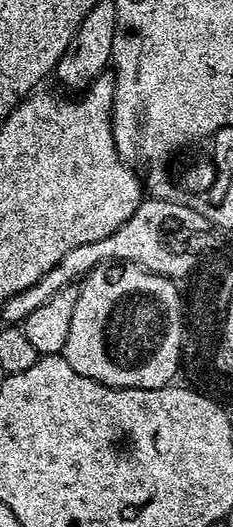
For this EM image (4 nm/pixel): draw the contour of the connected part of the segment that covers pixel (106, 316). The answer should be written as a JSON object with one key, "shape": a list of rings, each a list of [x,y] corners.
{"shape":[[[110,261],[94,267],[80,280],[71,333],[67,333],[63,354],[71,369],[108,387],[155,389],[170,386],[176,380],[173,378],[177,375],[177,366],[183,363],[182,346],[186,337],[186,312],[177,287],[174,280],[145,271],[134,263]]]}

